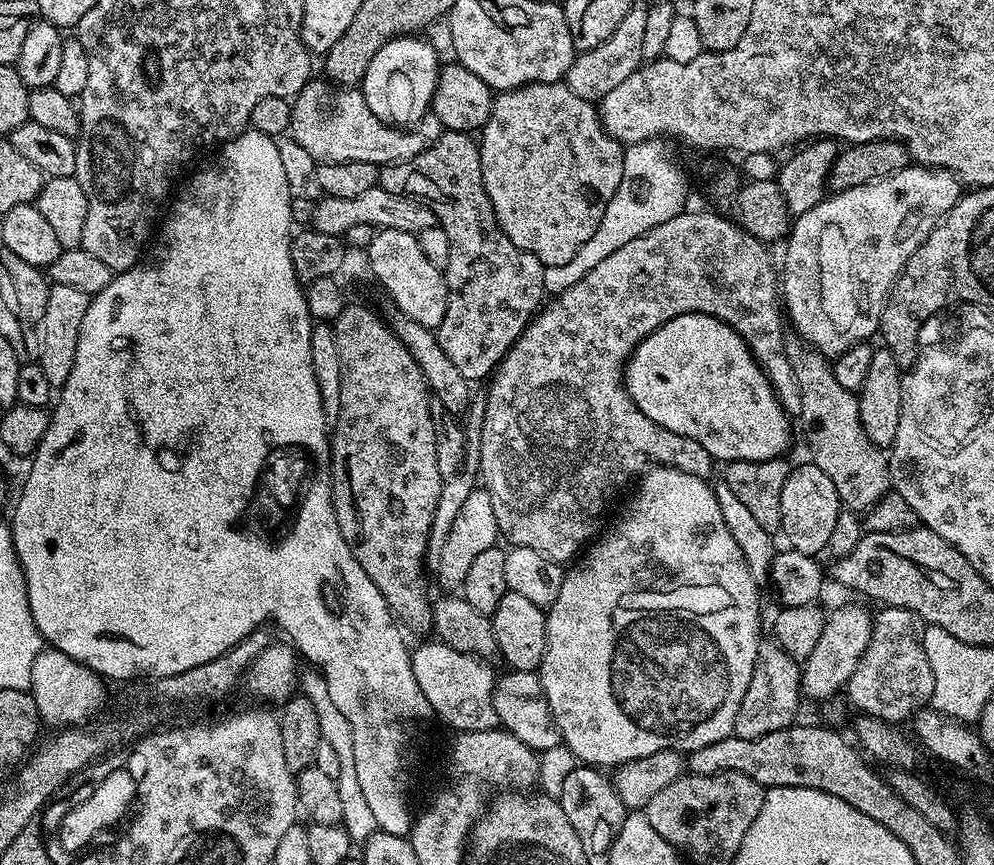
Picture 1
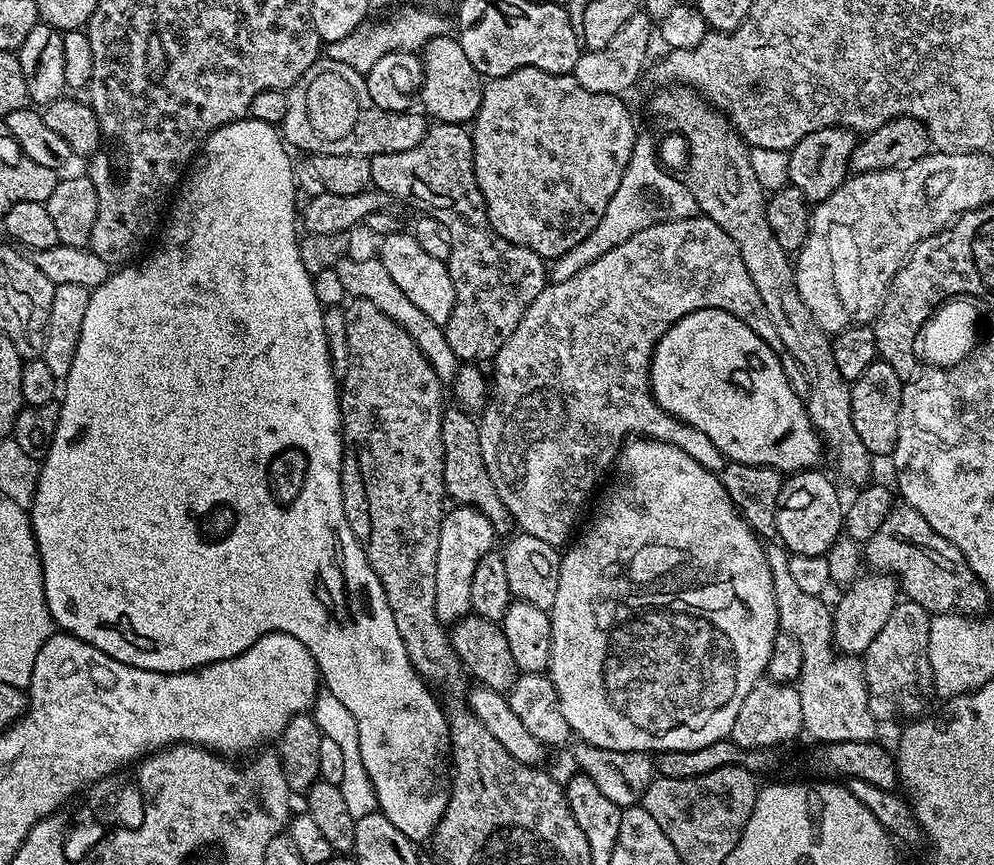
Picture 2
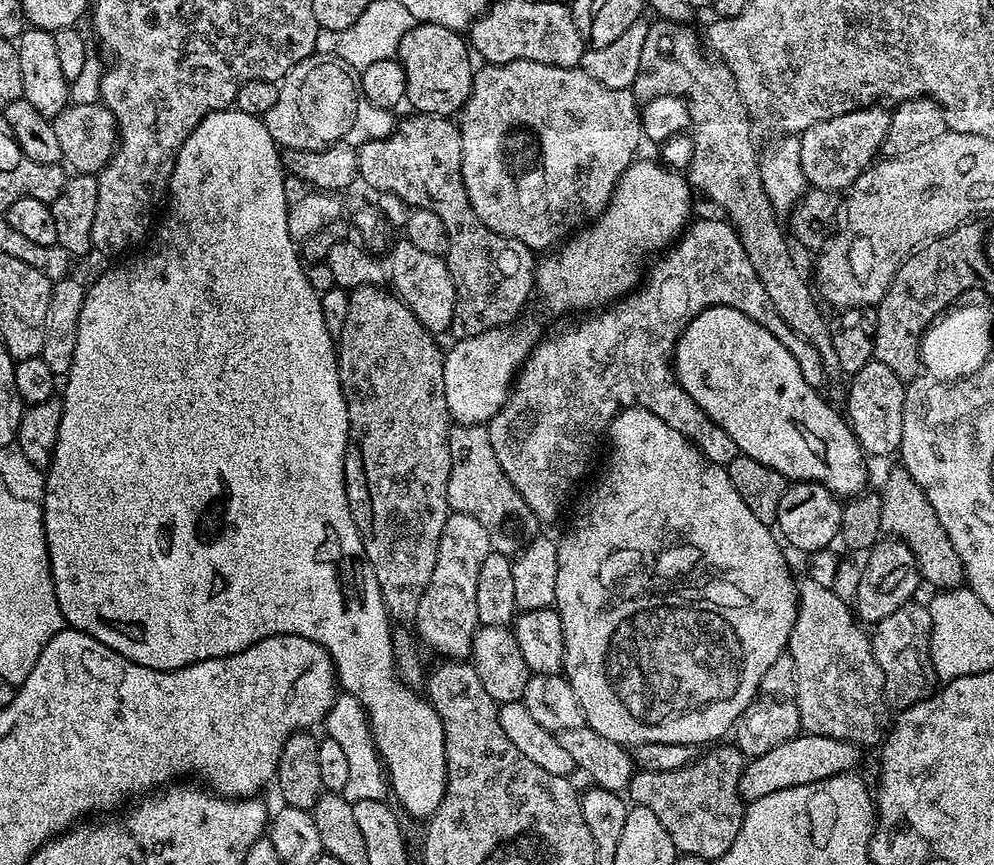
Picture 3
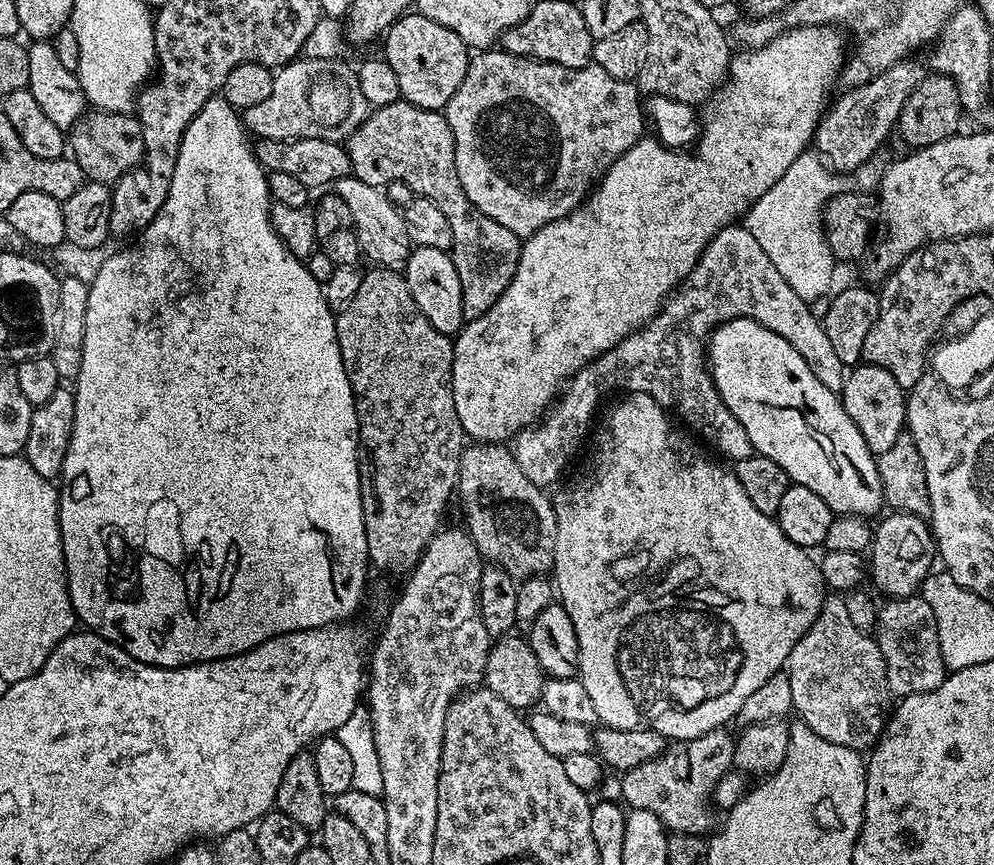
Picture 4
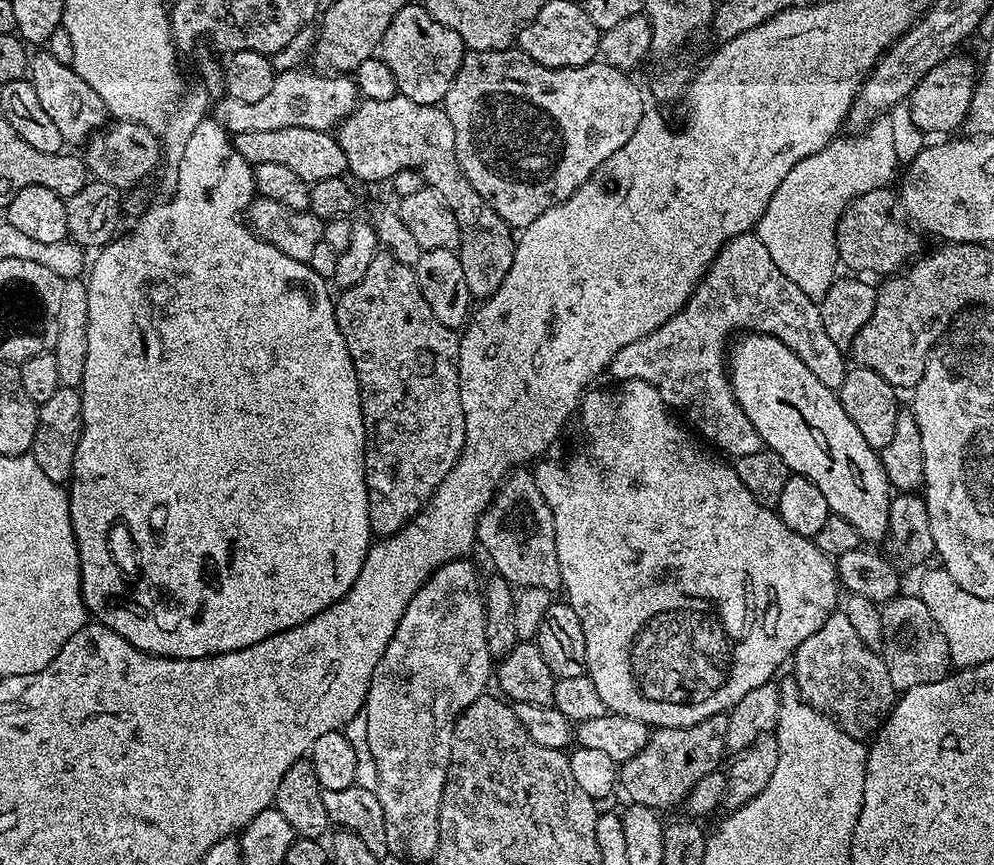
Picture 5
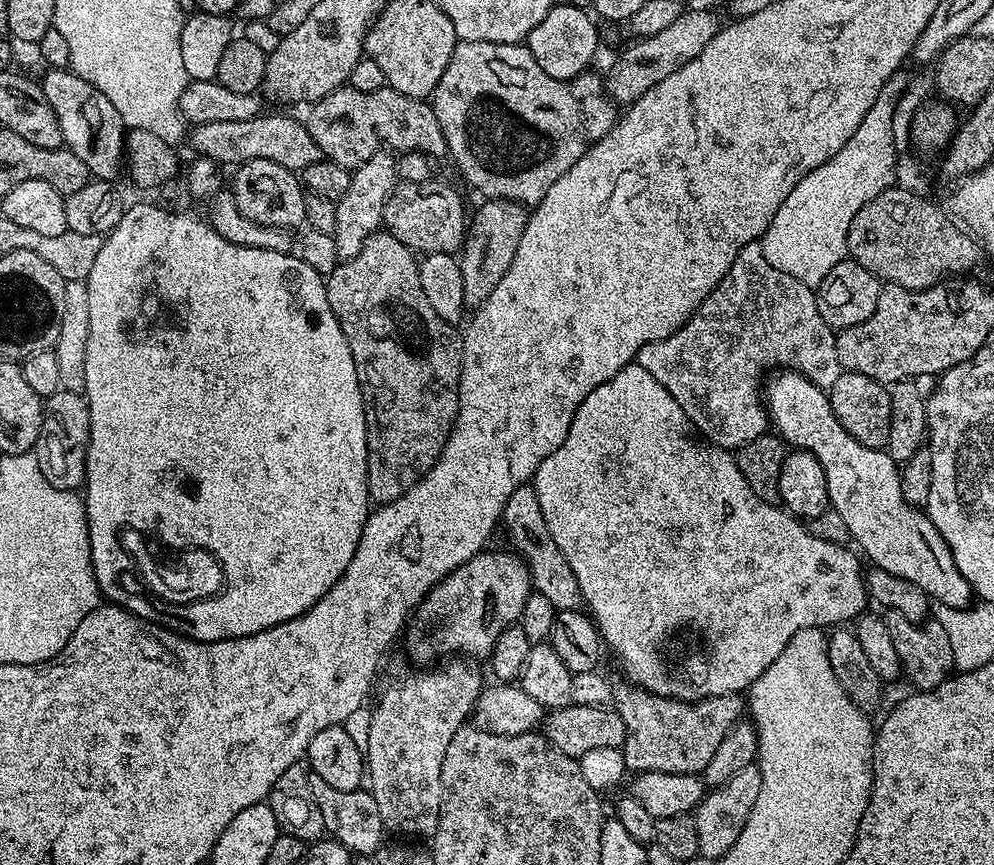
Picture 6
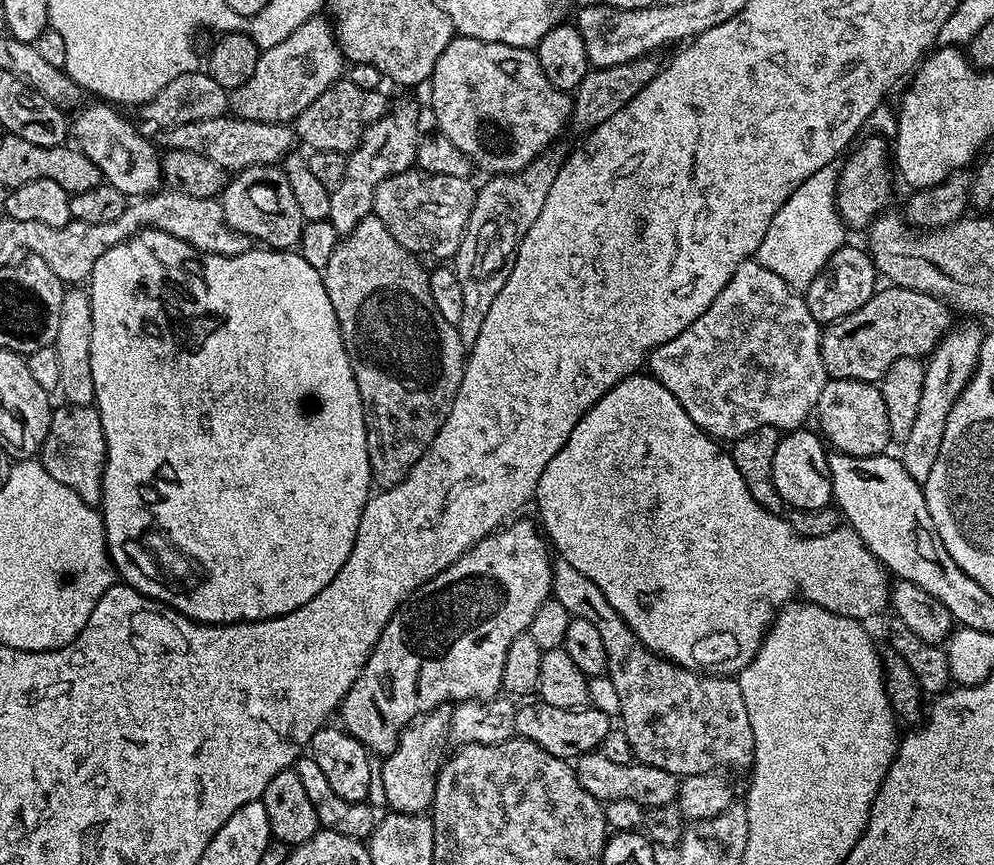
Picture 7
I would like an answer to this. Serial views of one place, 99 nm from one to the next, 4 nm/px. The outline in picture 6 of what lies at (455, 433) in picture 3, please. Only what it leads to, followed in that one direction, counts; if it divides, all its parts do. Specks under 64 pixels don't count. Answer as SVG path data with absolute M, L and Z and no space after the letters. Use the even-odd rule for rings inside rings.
M531 483L523 484L514 490L514 494L510 494L510 502L506 502L504 507L502 528L508 531L511 551L528 568L535 595L550 601L550 606L554 606L557 612L577 611L582 604L578 578L574 578L574 570L570 570L570 562L566 562L562 550L554 546L550 530L546 530L546 518L542 514L542 506L538 506L538 494Z

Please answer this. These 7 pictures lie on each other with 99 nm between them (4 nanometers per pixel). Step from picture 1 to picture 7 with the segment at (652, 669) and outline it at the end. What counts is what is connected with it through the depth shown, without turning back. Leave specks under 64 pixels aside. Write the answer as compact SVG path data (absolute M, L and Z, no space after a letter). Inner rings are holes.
M637 374L628 376L622 382L618 382L610 389L602 398L598 398L598 402L594 407L589 410L584 417L578 422L578 426L574 426L574 430L570 430L570 438L566 442L566 446L562 446L562 450L558 450L558 454L554 454L554 458L550 458L550 462L546 462L546 470L542 470L542 478L538 478L538 486L536 487L536 495L534 497L534 505L540 511L539 523L542 525L542 532L545 537L550 541L551 547L556 548L559 559L570 562L570 566L574 566L574 570L578 570L582 574L586 574L586 578L590 578L590 582L594 582L598 586L598 590L602 590L602 594L606 594L606 602L610 602L610 606L614 606L614 610L618 610L620 617L630 626L630 630L634 630L637 636L651 652L658 652L661 656L666 657L667 660L674 661L675 664L681 664L684 668L688 668L691 672L703 672L705 674L715 674L717 676L732 676L738 674L744 667L753 660L758 654L758 650L762 646L764 636L768 633L770 621L773 619L774 610L779 609L781 606L795 601L797 597L801 601L817 604L826 610L830 610L839 616L846 618L854 618L861 622L868 622L871 616L879 614L883 608L887 609L890 604L890 573L880 560L874 556L871 550L864 545L862 538L851 526L841 526L834 529L830 534L822 534L822 538L806 538L797 534L783 515L775 512L767 512L762 505L754 502L754 498L750 494L750 490L746 490L746 482L742 482L742 474L738 474L738 466L734 466L732 461L731 451L720 448L721 445L717 443L713 437L708 433L703 432L699 426L690 418L690 414L686 414L686 410L682 410L682 406L678 402L678 398L674 398L674 394L670 394L670 390L666 390L666 386L662 386L662 382L658 382L650 374Z

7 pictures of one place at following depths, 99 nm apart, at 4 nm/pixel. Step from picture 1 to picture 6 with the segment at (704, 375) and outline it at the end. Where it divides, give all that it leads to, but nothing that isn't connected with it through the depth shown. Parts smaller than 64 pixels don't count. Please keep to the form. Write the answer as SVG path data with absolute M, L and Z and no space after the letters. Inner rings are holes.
M784 370L773 376L776 377L772 381L769 379L766 384L766 407L771 427L775 429L781 440L790 444L792 440L793 449L807 450L810 454L814 454L814 458L818 458L818 462L822 462L831 511L842 514L848 527L849 537L854 539L854 544L856 540L855 547L865 557L868 555L875 567L890 570L890 574L898 574L898 578L906 578L906 582L914 582L918 590L928 595L929 601L936 603L937 600L937 605L945 608L969 607L974 600L970 582L962 578L952 557L952 551L946 546L943 538L936 535L936 527L932 519L921 509L907 504L902 498L897 461L893 460L887 451L862 446L850 434L846 434L842 422L838 422L834 414L825 389L819 388L805 376L799 376L797 372Z

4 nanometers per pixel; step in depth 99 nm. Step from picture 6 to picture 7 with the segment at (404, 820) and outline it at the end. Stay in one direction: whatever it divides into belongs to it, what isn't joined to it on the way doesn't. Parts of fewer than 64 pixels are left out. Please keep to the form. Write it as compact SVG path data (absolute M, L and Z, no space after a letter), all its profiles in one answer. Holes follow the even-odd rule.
M447 707L437 708L426 716L412 721L400 736L395 750L389 756L383 757L381 766L378 768L378 788L384 791L384 800L391 811L404 812L406 815L424 814L432 807L434 790L436 789L436 771L438 759L436 751L440 743L445 743L448 735Z

